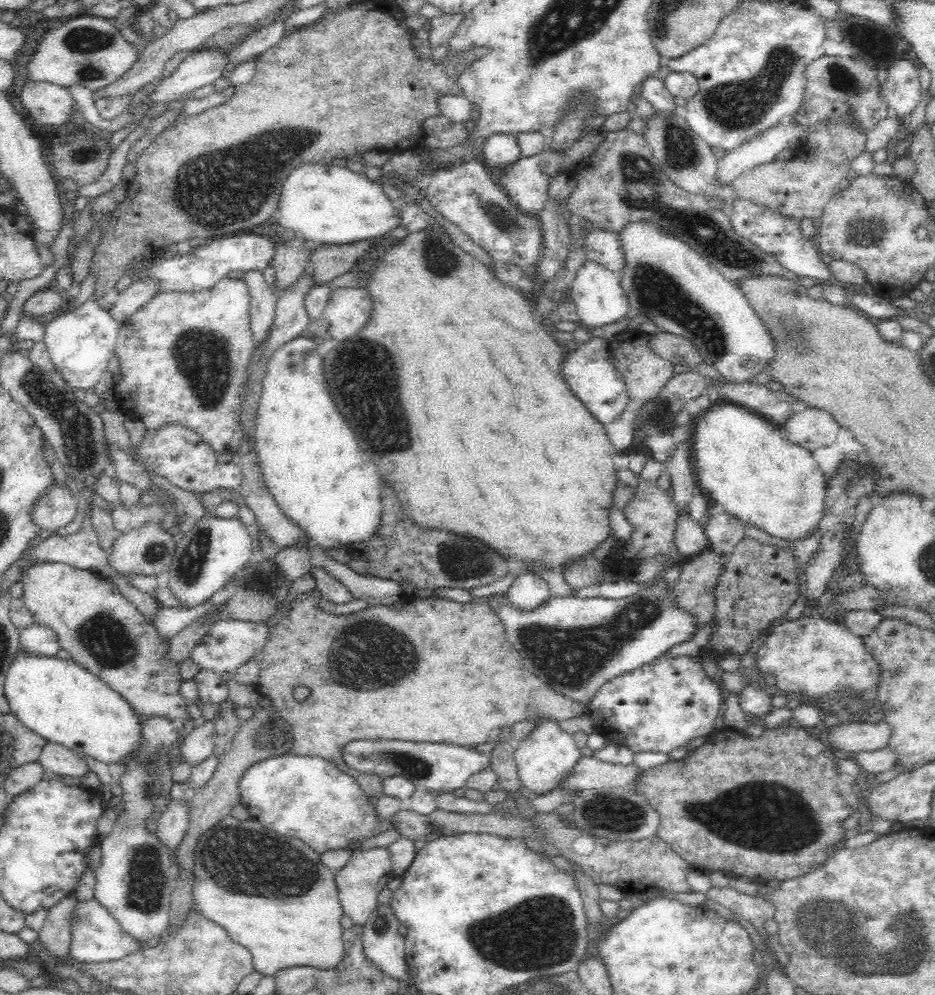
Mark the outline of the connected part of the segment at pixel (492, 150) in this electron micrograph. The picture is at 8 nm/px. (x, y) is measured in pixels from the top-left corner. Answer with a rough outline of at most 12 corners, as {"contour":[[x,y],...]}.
{"contour":[[517,134],[489,135],[479,154],[498,182],[523,158]]}

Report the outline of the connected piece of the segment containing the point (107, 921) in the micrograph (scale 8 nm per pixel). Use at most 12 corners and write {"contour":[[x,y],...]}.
{"contour":[[94,897],[74,904],[67,956],[107,963],[134,939]]}

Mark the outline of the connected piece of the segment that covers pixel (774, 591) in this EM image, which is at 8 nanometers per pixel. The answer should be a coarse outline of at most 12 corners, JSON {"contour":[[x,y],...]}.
{"contour":[[736,544],[706,649],[746,654],[800,598],[792,546]]}

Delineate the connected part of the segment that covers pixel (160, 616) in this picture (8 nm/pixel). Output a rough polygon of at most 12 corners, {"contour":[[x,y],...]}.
{"contour":[[215,599],[194,608],[158,606],[160,633],[178,633],[196,621]]}

